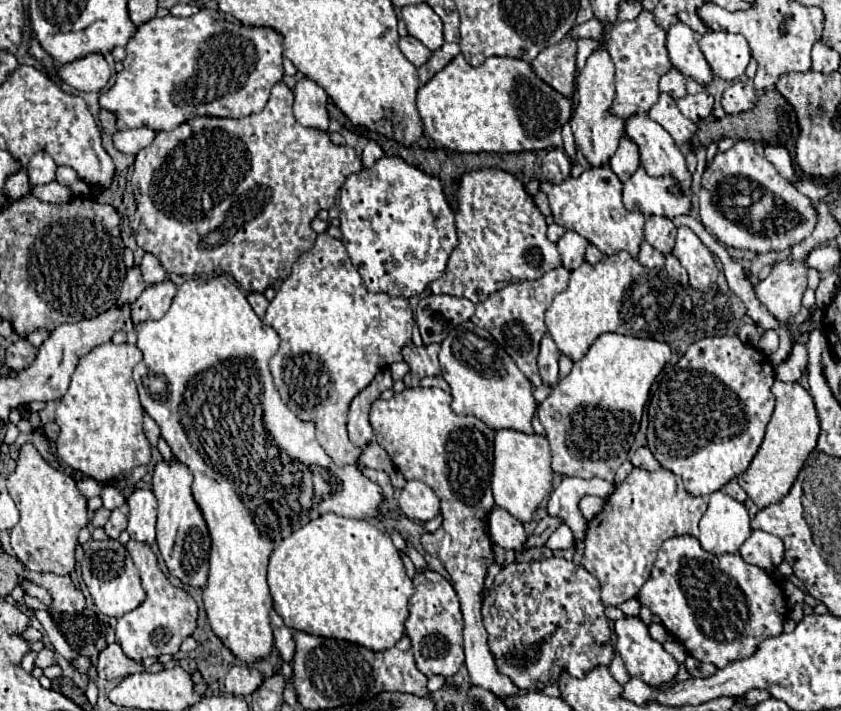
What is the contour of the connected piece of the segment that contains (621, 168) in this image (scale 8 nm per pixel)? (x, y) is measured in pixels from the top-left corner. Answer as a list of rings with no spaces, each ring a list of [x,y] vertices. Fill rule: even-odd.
[[[623,137],[621,143],[619,143],[619,149],[615,151],[615,155],[609,161],[609,167],[619,177],[621,183],[627,183],[629,177],[639,169],[639,151],[637,151],[637,145],[631,139]]]

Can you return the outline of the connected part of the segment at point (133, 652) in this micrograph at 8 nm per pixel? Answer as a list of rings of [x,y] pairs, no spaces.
[[[133,539],[125,545],[131,553],[141,579],[143,587],[147,587],[147,601],[141,603],[137,609],[125,613],[115,627],[117,641],[123,649],[123,653],[129,659],[141,661],[145,657],[159,657],[159,655],[175,655],[179,651],[179,645],[185,637],[193,635],[197,627],[197,603],[181,589],[173,587],[167,577],[157,567],[157,557],[145,543],[135,543]]]

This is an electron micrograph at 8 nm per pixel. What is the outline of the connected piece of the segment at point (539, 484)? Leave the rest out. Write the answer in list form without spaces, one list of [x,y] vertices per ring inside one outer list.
[[[499,429],[495,431],[493,443],[495,443],[495,459],[493,459],[491,491],[495,497],[495,505],[507,509],[521,523],[527,523],[531,521],[535,509],[551,489],[553,471],[551,471],[549,441],[545,435],[537,433],[527,435],[515,429]]]

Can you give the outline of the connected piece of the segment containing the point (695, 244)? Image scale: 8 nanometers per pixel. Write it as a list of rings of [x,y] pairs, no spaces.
[[[679,227],[673,255],[687,269],[689,283],[693,289],[707,291],[707,287],[717,281],[719,271],[715,267],[711,251],[701,243],[701,239],[689,227]]]

